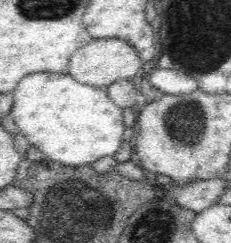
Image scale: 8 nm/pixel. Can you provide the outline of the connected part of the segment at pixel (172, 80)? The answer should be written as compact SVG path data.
M153 67L149 82L164 95L185 95L198 90L197 81L191 75L176 69Z

